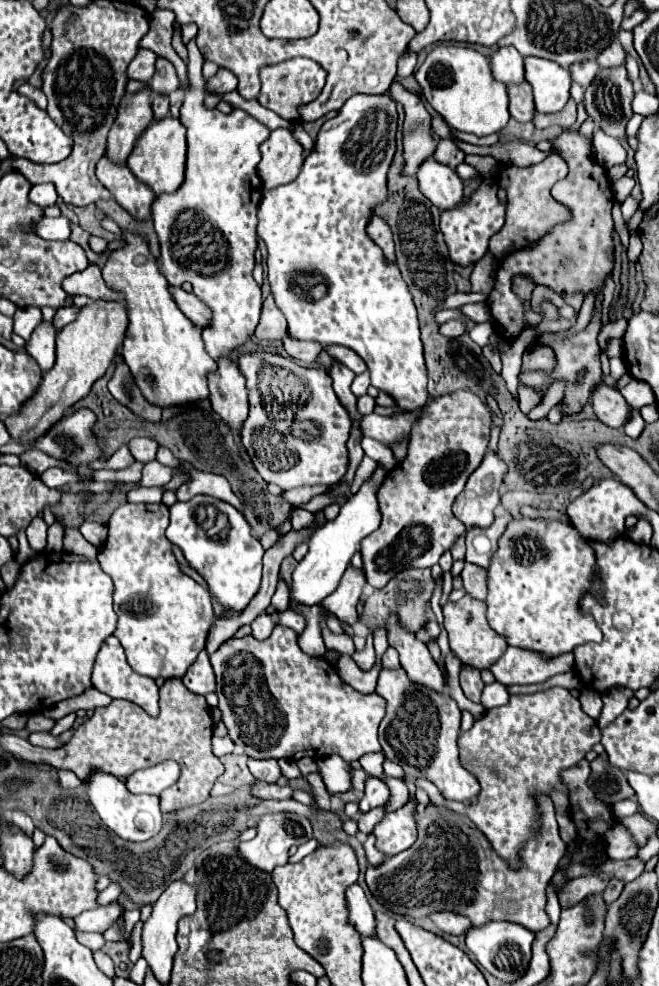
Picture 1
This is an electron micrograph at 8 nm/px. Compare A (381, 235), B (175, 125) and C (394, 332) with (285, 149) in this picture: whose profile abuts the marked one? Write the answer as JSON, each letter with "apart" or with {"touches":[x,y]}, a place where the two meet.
{"A":"apart","B":"apart","C":{"touches":[290,181]}}

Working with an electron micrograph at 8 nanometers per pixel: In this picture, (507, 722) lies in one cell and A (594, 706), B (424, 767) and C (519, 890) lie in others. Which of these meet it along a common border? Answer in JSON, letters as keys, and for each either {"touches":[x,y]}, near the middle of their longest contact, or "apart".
{"A":{"touches":[584,711]},"B":{"touches":[463,767]},"C":{"touches":[487,837]}}

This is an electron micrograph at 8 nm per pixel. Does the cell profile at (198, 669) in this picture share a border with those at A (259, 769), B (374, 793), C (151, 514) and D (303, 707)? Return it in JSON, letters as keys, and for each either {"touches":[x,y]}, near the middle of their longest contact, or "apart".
{"A":"apart","B":"apart","C":{"touches":[192,663]},"D":{"touches":[213,671]}}

